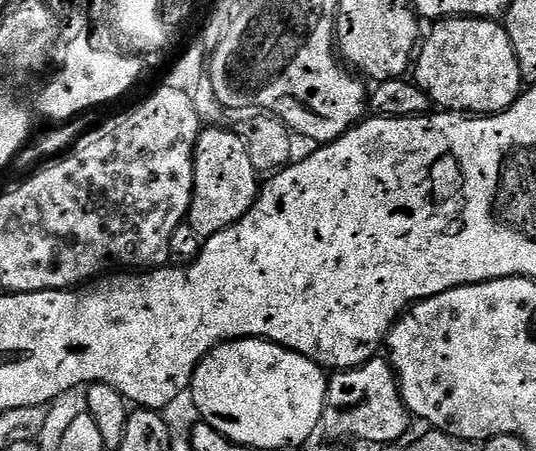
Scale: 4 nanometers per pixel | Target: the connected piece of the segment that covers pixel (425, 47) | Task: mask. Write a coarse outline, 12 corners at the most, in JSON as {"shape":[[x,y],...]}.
{"shape":[[503,23],[427,29],[414,80],[433,105],[491,116],[520,97]]}

